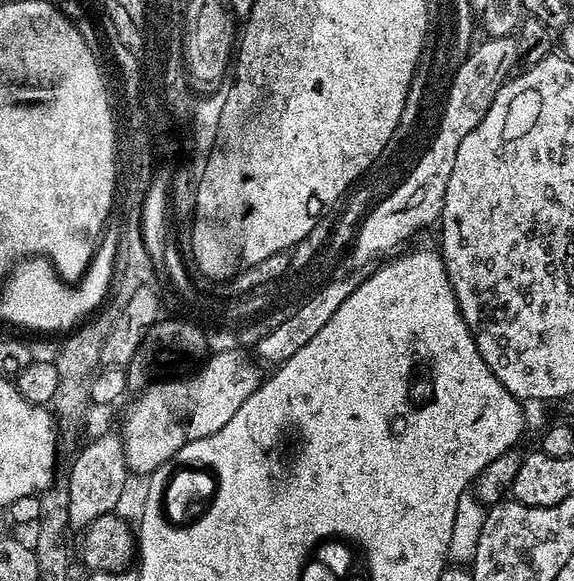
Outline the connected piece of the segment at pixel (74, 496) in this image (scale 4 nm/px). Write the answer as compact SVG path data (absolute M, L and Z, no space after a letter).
M104 433L96 437L72 461L72 470L66 475L69 491L69 526L82 531L94 519L104 513L111 513L116 504L124 497L124 488L128 485L130 470L124 454L124 442L121 434Z

